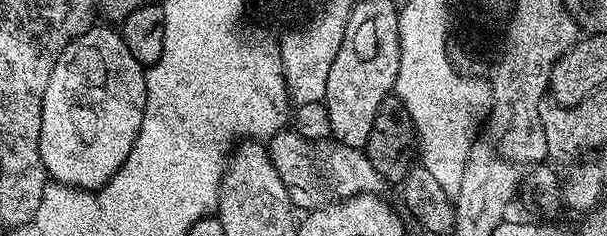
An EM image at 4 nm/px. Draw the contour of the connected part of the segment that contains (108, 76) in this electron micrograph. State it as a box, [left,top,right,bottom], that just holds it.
[40,25,146,190]

